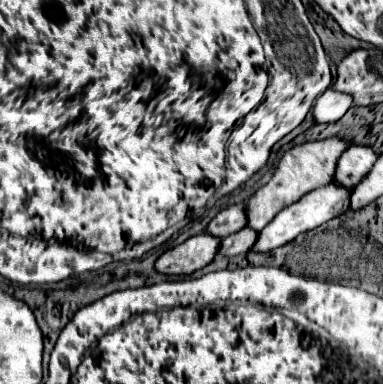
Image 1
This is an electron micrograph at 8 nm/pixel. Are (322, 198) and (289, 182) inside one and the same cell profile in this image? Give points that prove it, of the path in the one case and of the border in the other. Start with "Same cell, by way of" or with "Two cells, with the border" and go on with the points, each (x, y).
Two cells, with the border (257, 233), (262, 228), (265, 228), (284, 208), (287, 208), (290, 204), (295, 204), (310, 192), (323, 188), (326, 184), (332, 182)

